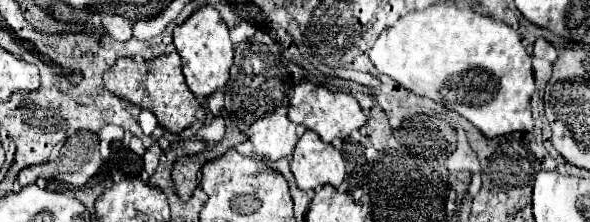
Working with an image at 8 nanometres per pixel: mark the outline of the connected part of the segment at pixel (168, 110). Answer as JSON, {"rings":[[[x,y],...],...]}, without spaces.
{"rings":[[[177,52],[167,54],[167,56],[159,56],[153,62],[135,62],[131,58],[123,58],[117,60],[103,76],[105,86],[111,94],[115,94],[117,98],[123,98],[139,108],[151,110],[159,124],[169,130],[171,134],[181,134],[185,128],[193,126],[195,122],[205,118],[205,110],[203,106],[197,102],[197,98],[189,92],[183,72],[181,72],[181,58]]]}

